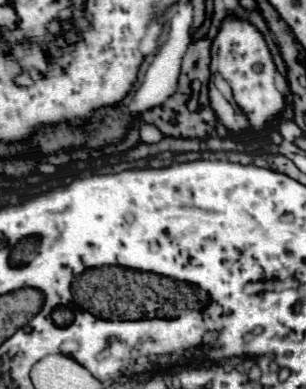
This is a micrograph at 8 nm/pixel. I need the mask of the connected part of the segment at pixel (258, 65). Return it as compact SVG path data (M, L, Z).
M228 17L224 25L220 27L220 33L216 35L216 41L212 43L212 73L222 73L222 77L230 83L232 95L236 105L242 109L242 115L234 111L234 107L220 95L220 91L210 85L210 97L212 105L216 105L216 113L220 113L220 121L228 125L232 131L240 131L246 127L262 129L272 117L276 117L280 111L284 111L284 97L274 85L276 67L270 57L270 51L266 47L264 37L258 33L258 29L246 21L238 21Z

